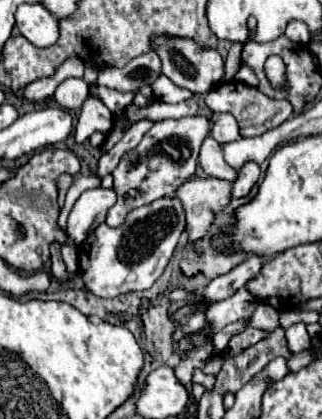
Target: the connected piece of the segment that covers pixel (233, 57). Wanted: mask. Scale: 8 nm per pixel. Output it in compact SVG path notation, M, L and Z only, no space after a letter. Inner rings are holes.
M235 42L231 48L229 48L229 54L227 54L227 60L225 60L225 80L233 80L239 66L241 66L241 50L243 50L243 44L245 42Z

